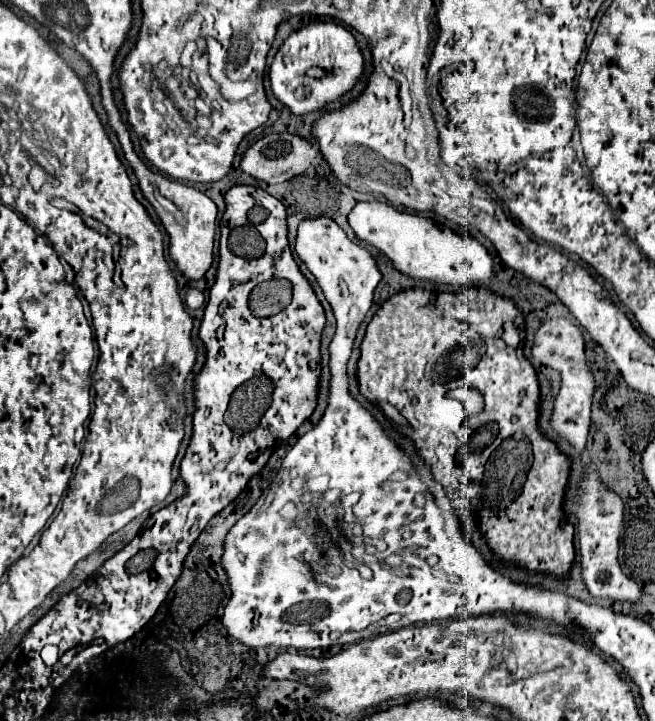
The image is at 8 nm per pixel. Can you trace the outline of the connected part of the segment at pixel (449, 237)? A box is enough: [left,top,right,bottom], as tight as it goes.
[349,202,495,288]

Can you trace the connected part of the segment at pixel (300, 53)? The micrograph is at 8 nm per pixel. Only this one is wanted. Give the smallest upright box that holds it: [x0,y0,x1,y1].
[269,22,363,114]

